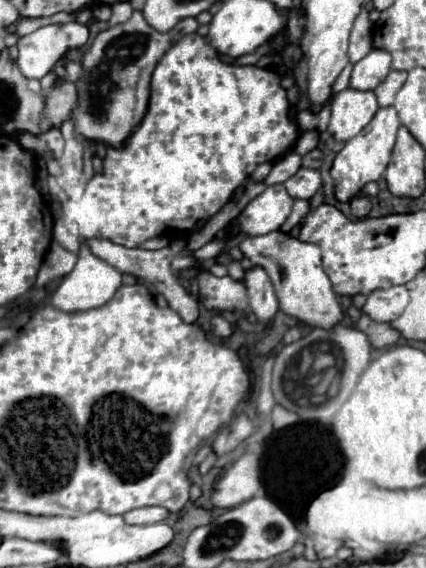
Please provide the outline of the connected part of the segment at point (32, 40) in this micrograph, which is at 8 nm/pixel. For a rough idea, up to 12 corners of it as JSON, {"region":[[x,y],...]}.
{"region":[[48,24],[18,38],[16,64],[42,78],[88,28]]}

